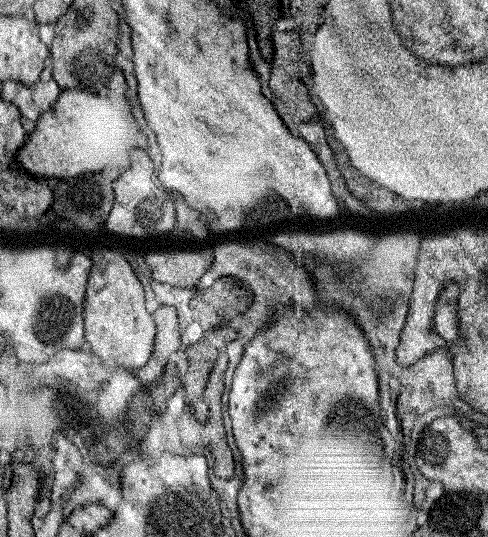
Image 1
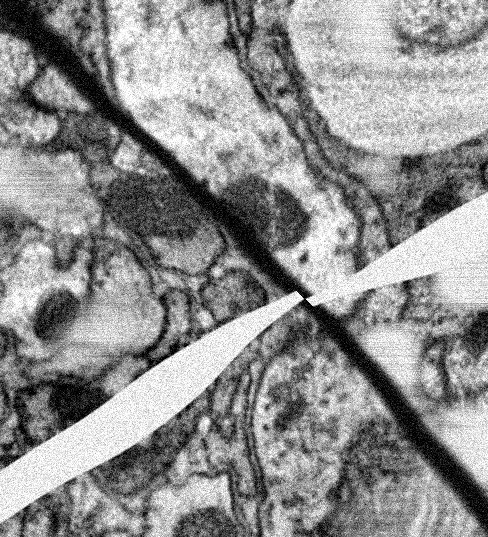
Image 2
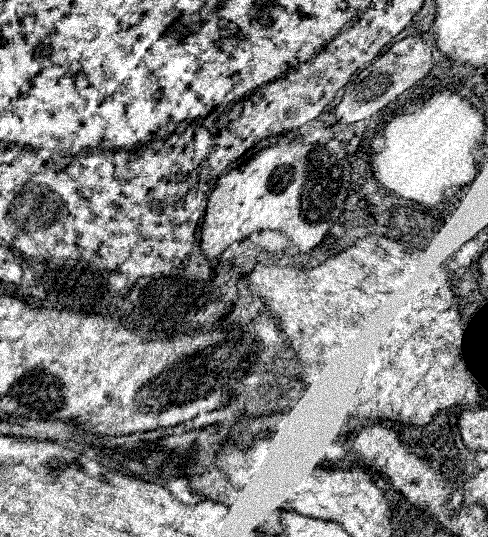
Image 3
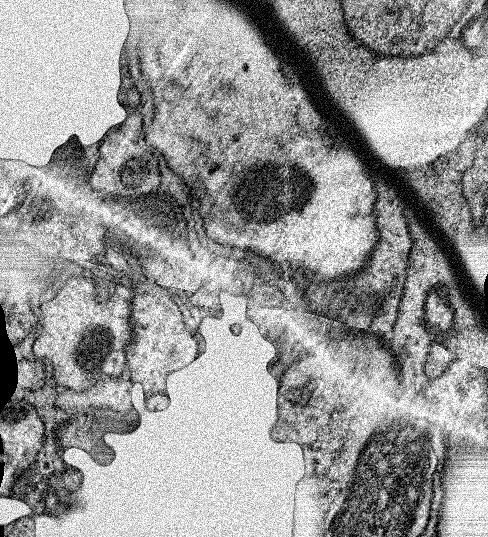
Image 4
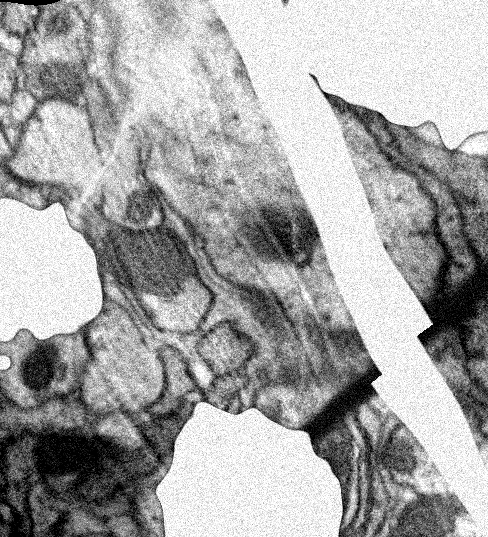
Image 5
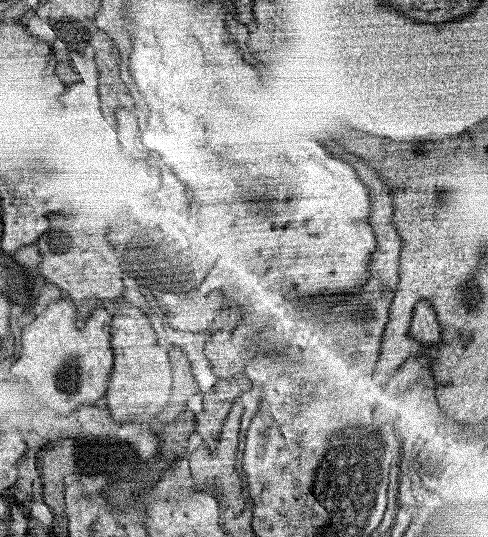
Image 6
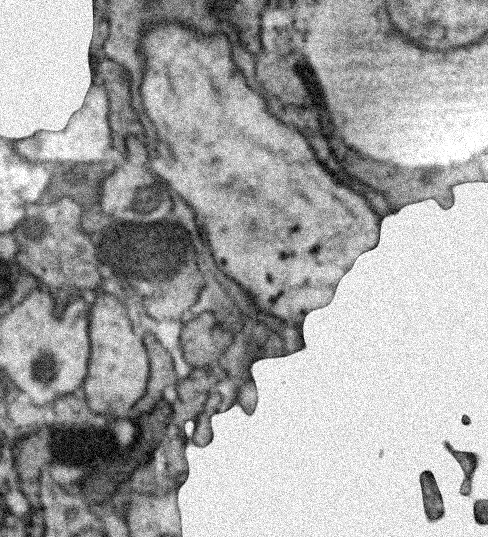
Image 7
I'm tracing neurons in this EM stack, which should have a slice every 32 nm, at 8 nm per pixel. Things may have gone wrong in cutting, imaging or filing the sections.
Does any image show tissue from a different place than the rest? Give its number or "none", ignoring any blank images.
3

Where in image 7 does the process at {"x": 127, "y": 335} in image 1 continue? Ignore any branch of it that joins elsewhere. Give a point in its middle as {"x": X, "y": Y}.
{"x": 119, "y": 369}

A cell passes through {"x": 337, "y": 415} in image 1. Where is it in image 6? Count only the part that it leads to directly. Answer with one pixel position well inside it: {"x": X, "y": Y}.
{"x": 311, "y": 481}

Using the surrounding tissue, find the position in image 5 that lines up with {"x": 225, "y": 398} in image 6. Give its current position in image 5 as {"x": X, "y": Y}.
{"x": 224, "y": 395}

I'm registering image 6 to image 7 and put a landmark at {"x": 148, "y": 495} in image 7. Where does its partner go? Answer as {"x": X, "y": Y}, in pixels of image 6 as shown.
{"x": 172, "y": 507}

